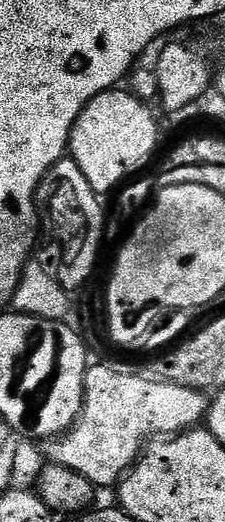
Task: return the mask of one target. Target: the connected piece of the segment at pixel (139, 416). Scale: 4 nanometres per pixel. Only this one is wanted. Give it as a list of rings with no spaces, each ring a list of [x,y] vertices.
[[[110,367],[86,368],[86,400],[82,403],[82,414],[65,435],[51,439],[45,444],[46,455],[56,467],[67,467],[78,471],[95,488],[113,488],[122,476],[138,461],[148,441],[155,437],[173,437],[181,432],[197,428],[205,420],[208,399],[203,392],[193,391],[190,387],[181,387],[171,383],[144,381],[141,373],[121,375]]]

